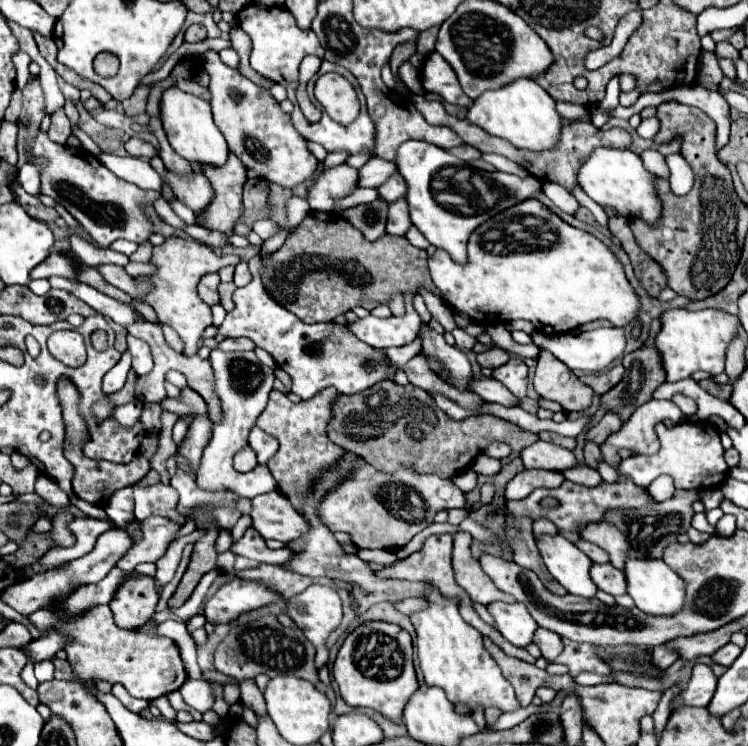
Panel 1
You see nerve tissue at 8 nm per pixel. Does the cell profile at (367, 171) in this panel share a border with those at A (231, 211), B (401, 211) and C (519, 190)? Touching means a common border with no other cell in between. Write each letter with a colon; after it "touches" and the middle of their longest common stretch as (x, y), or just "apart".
A: apart
B: apart
C: touches (396, 166)

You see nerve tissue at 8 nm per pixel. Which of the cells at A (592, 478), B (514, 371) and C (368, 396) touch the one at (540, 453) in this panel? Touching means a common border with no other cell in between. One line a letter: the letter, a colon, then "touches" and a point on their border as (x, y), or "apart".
A: touches (569, 467)
B: apart
C: touches (528, 444)

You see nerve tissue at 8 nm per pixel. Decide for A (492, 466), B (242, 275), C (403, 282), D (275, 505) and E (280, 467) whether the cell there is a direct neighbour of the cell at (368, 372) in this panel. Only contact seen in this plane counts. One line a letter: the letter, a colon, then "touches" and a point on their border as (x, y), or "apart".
A: apart
B: touches (251, 277)
C: touches (282, 304)
D: apart
E: touches (322, 389)

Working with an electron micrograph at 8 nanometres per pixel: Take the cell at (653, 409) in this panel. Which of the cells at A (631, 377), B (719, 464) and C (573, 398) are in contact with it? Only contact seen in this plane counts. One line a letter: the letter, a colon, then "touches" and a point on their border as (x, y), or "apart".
A: touches (636, 410)
B: touches (658, 439)
C: apart

